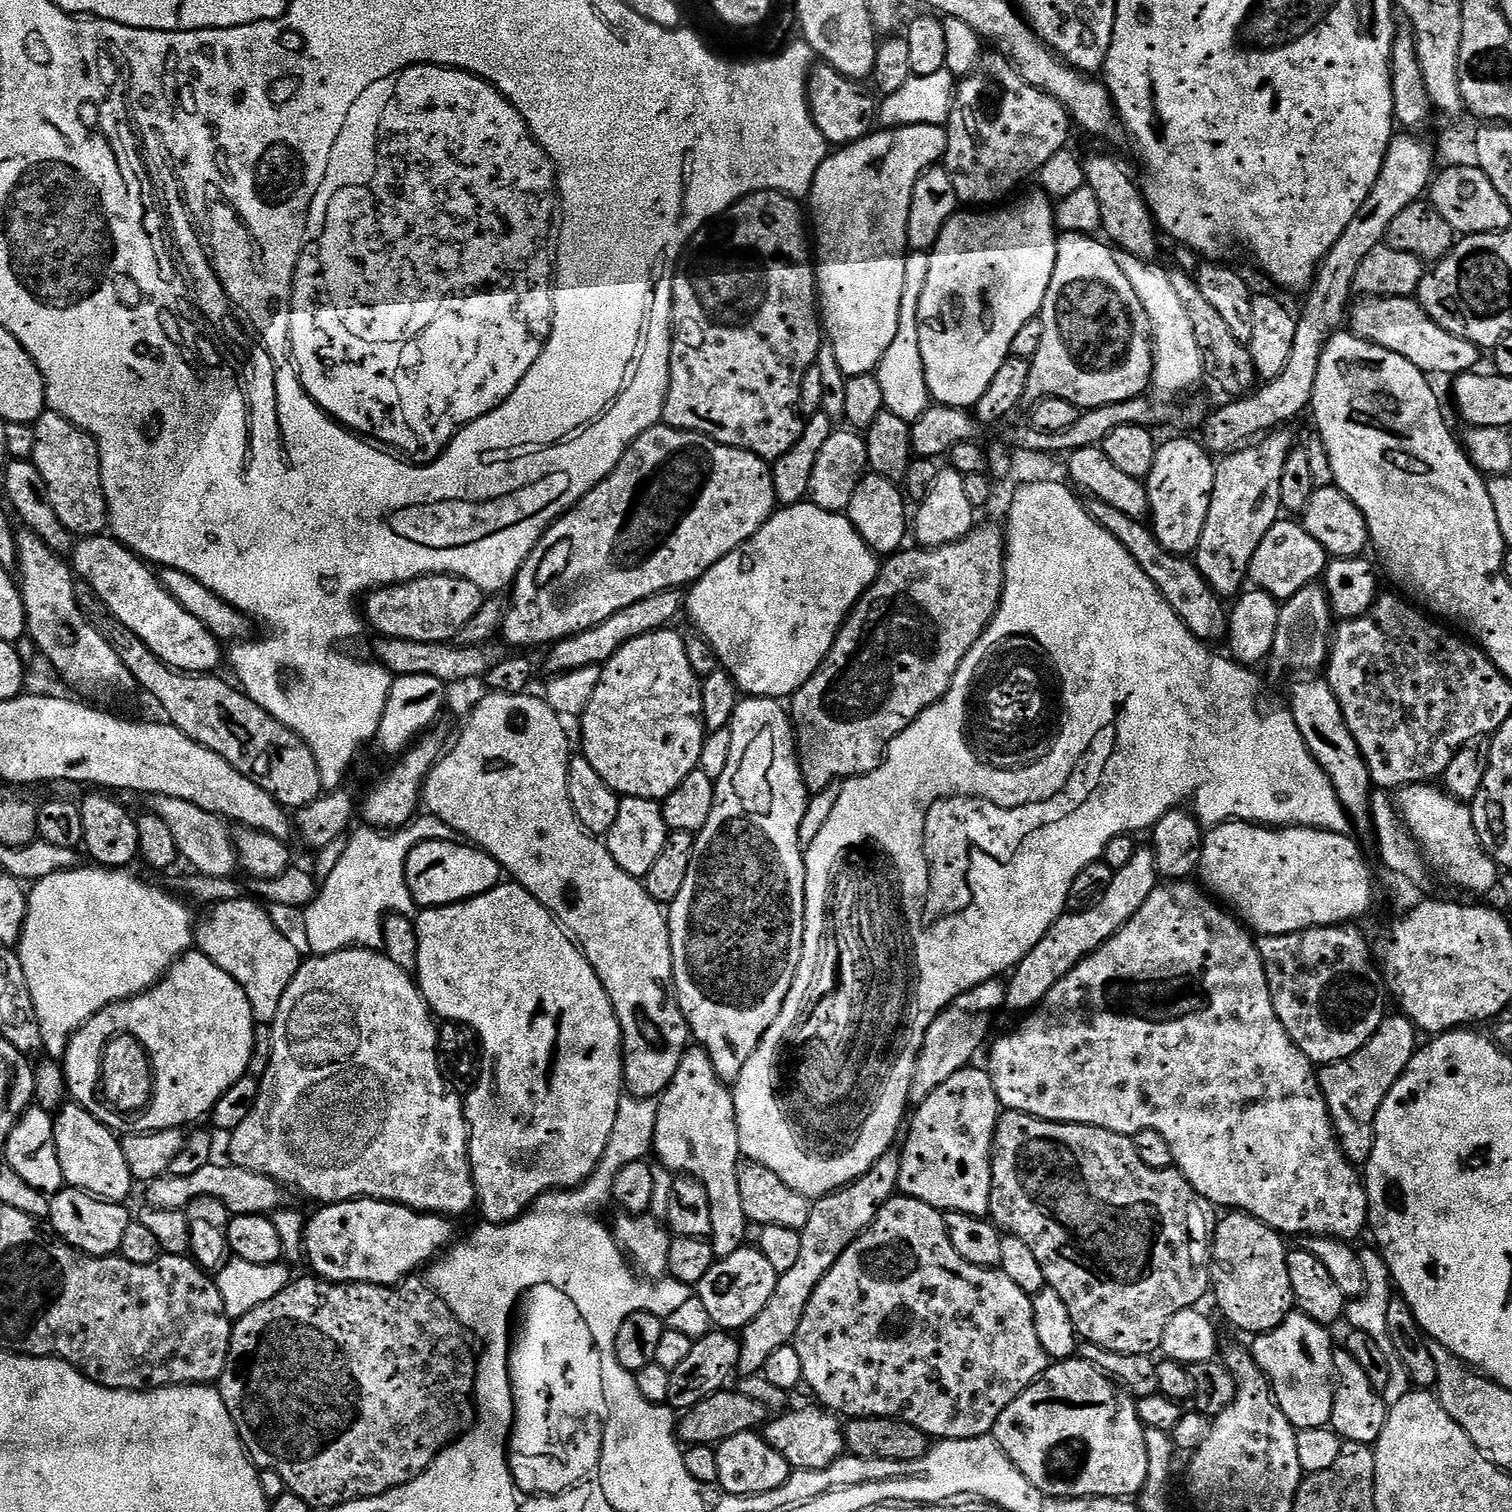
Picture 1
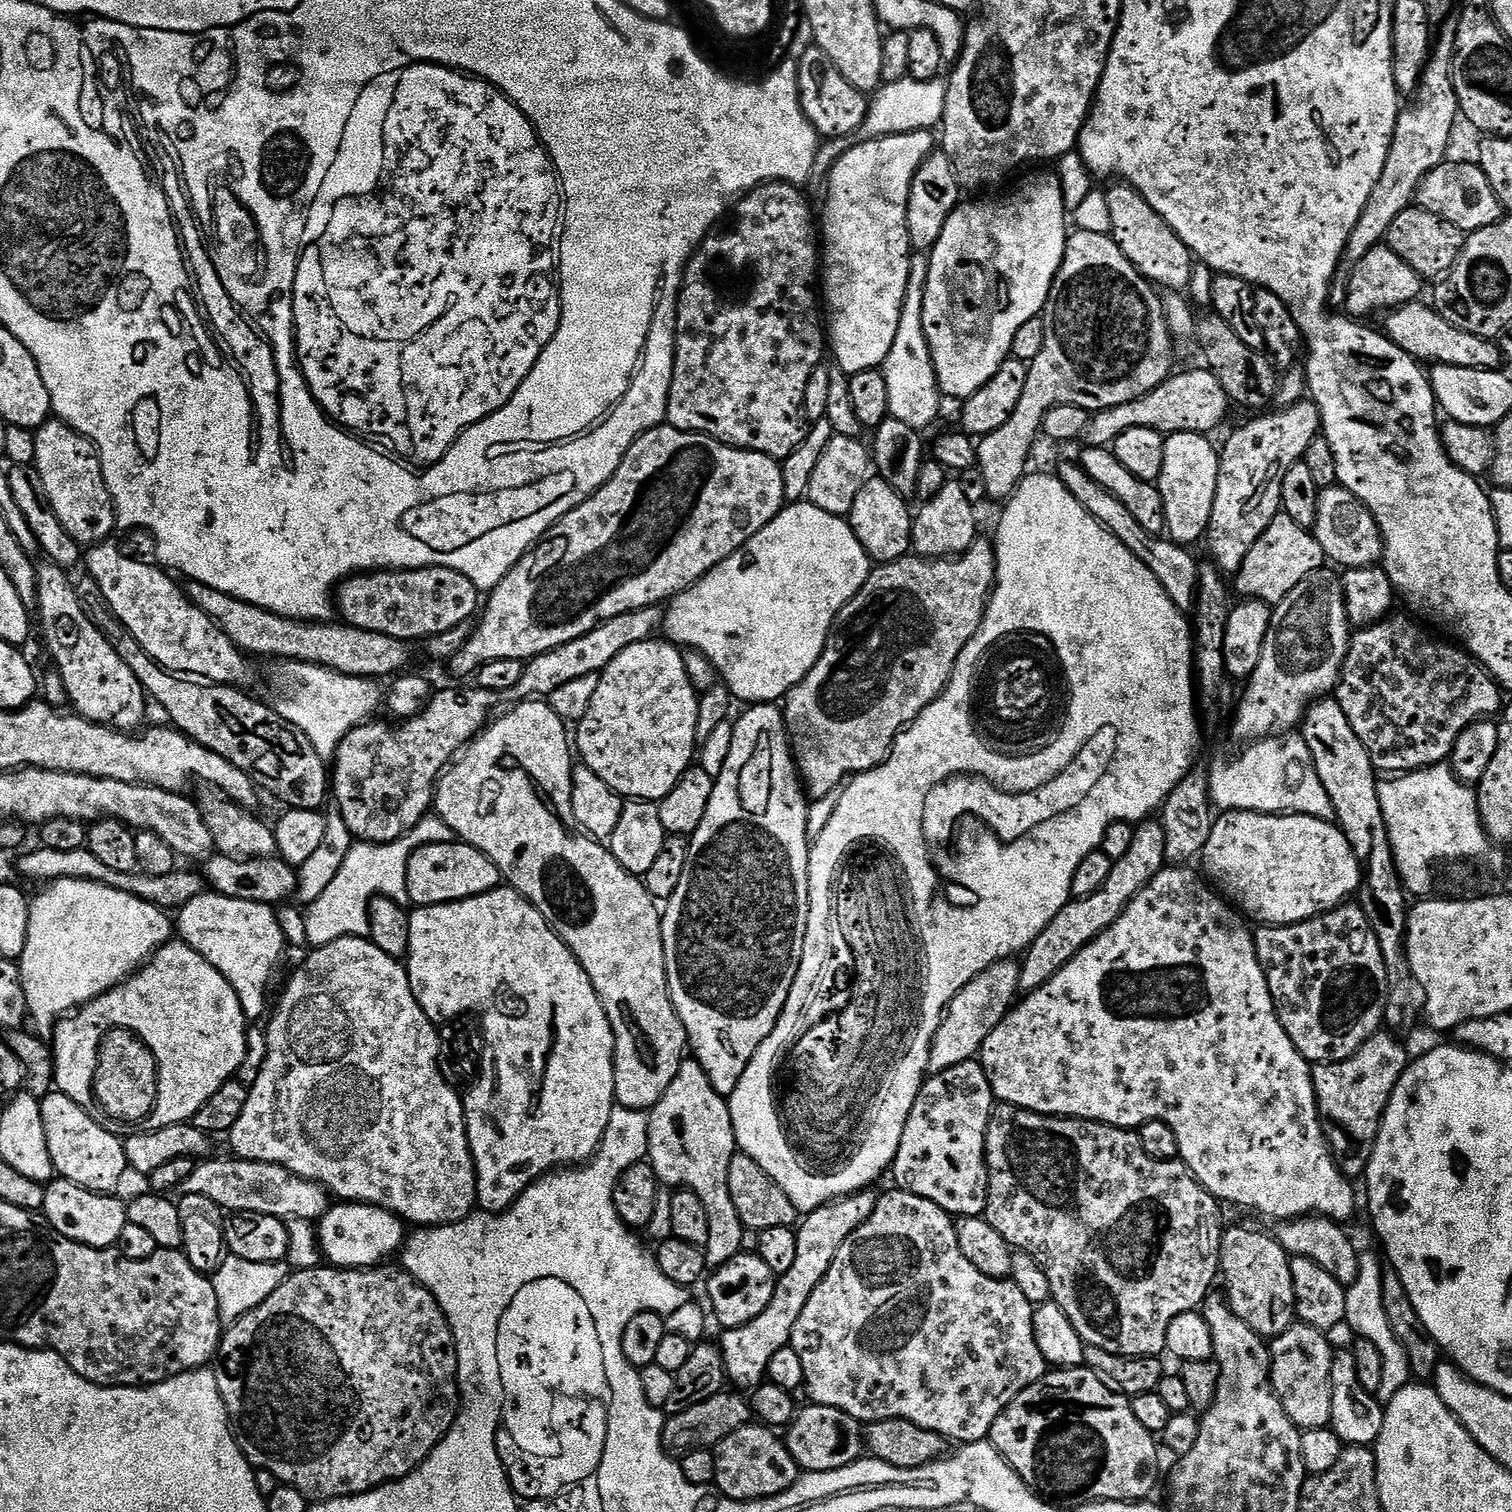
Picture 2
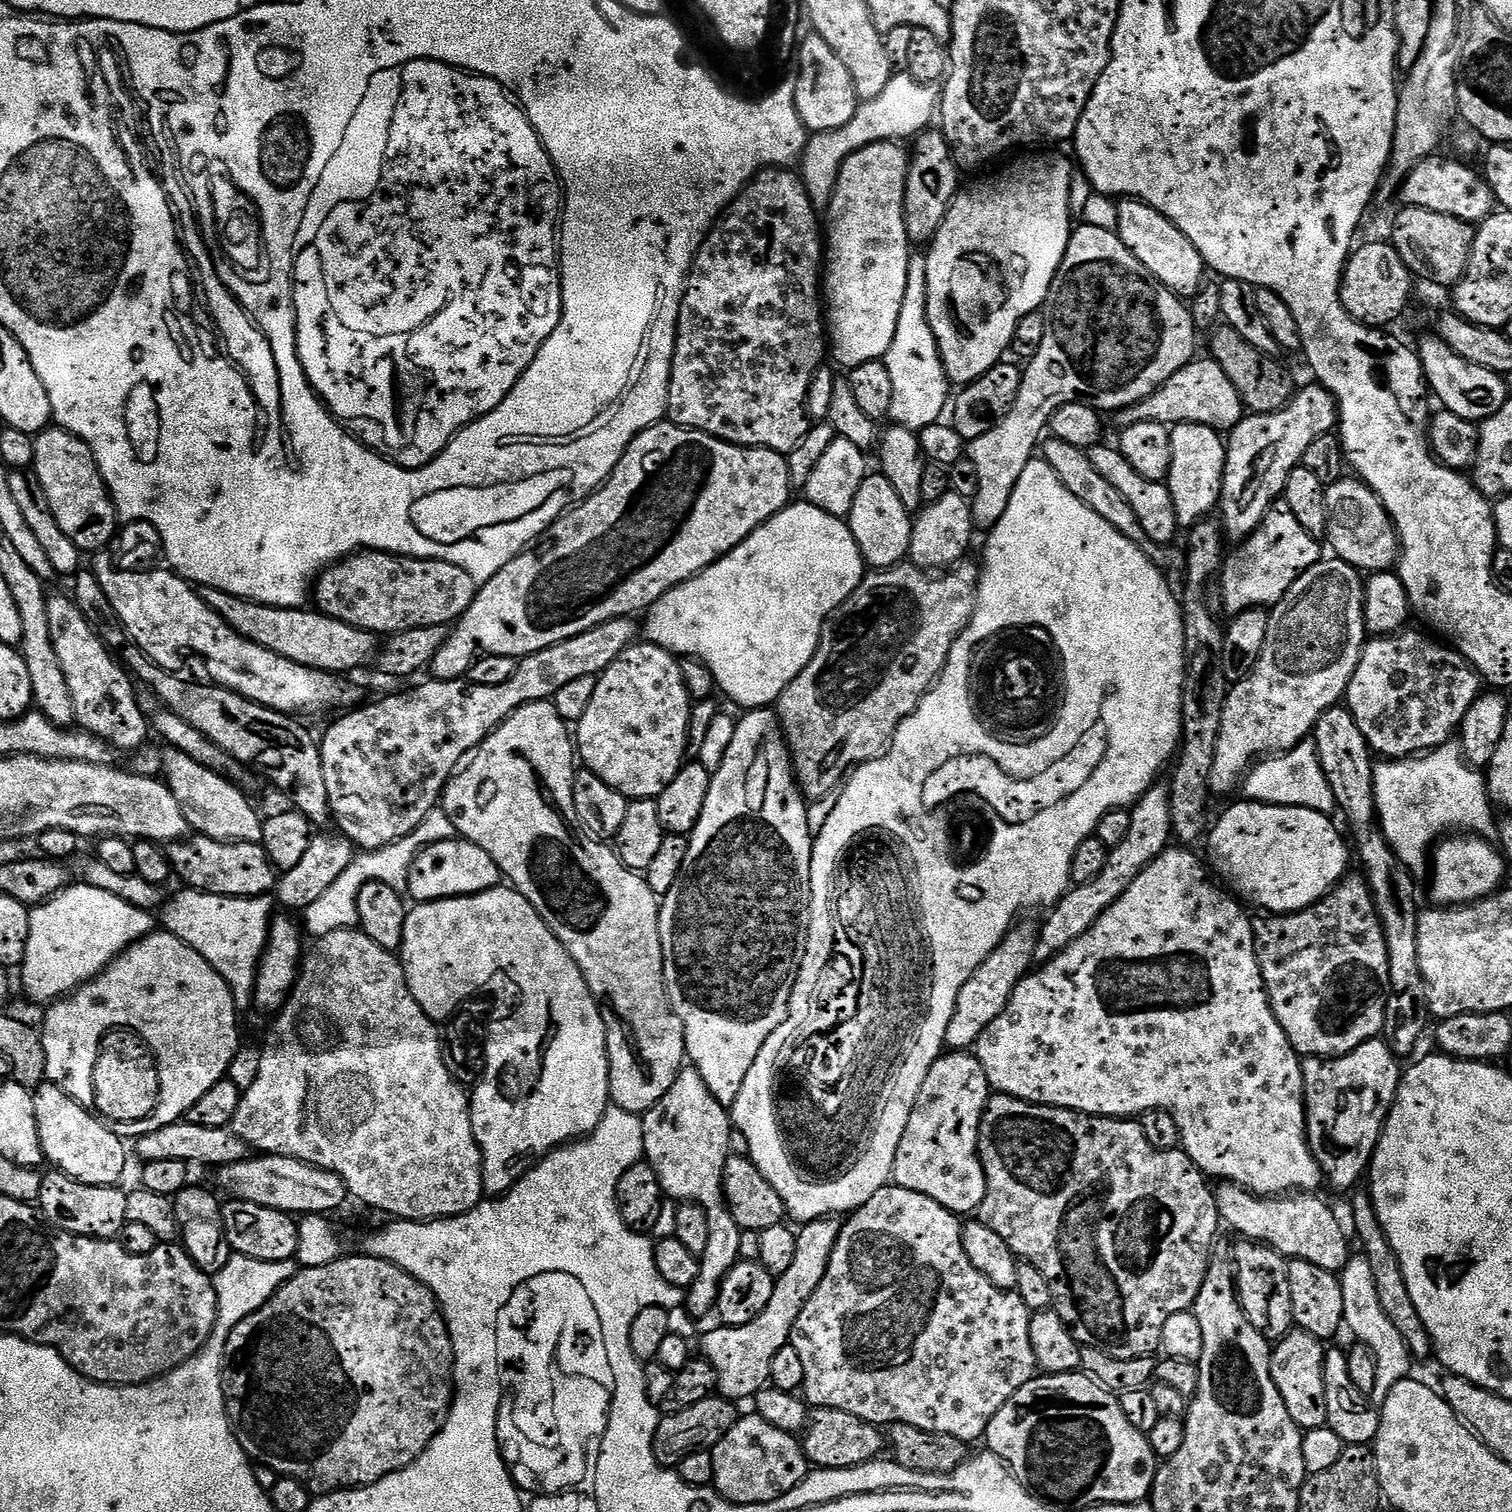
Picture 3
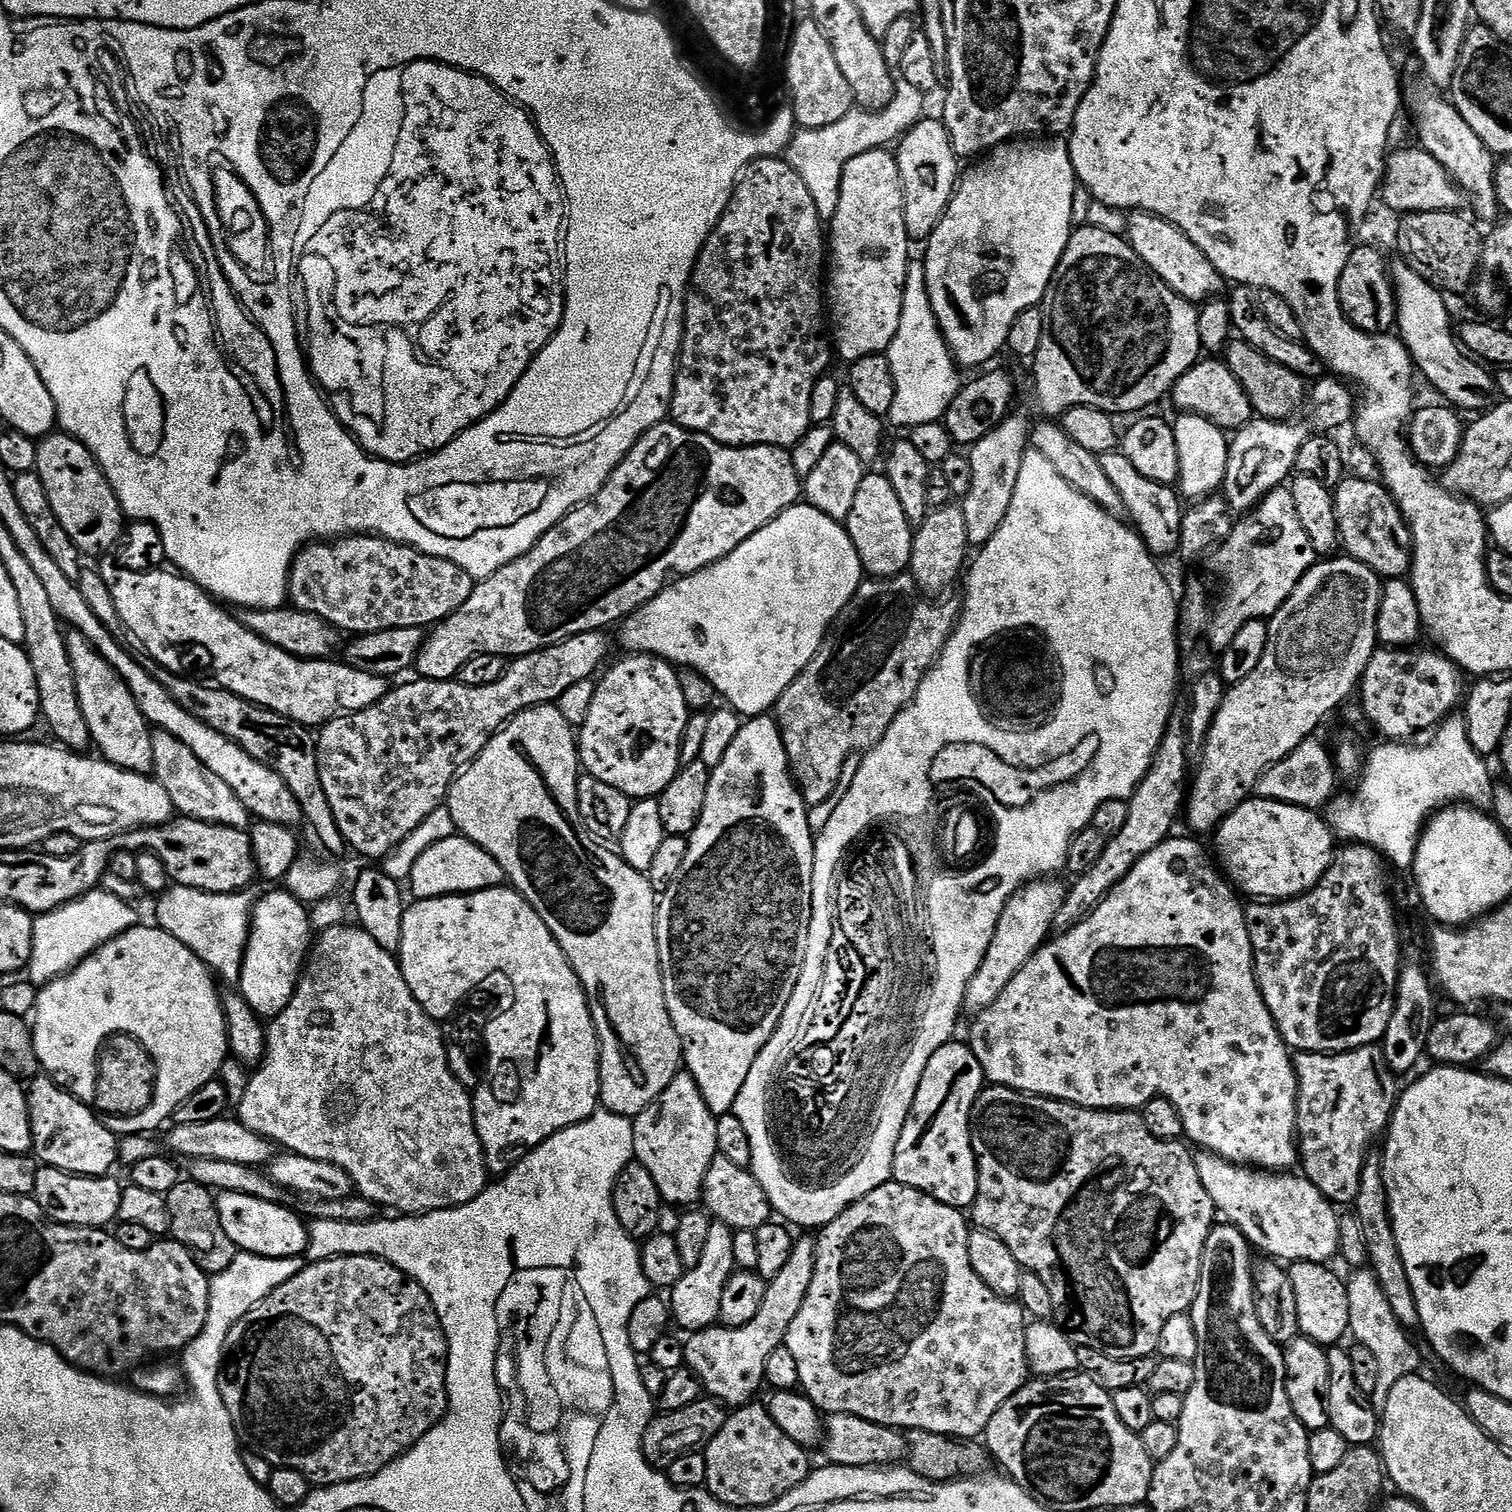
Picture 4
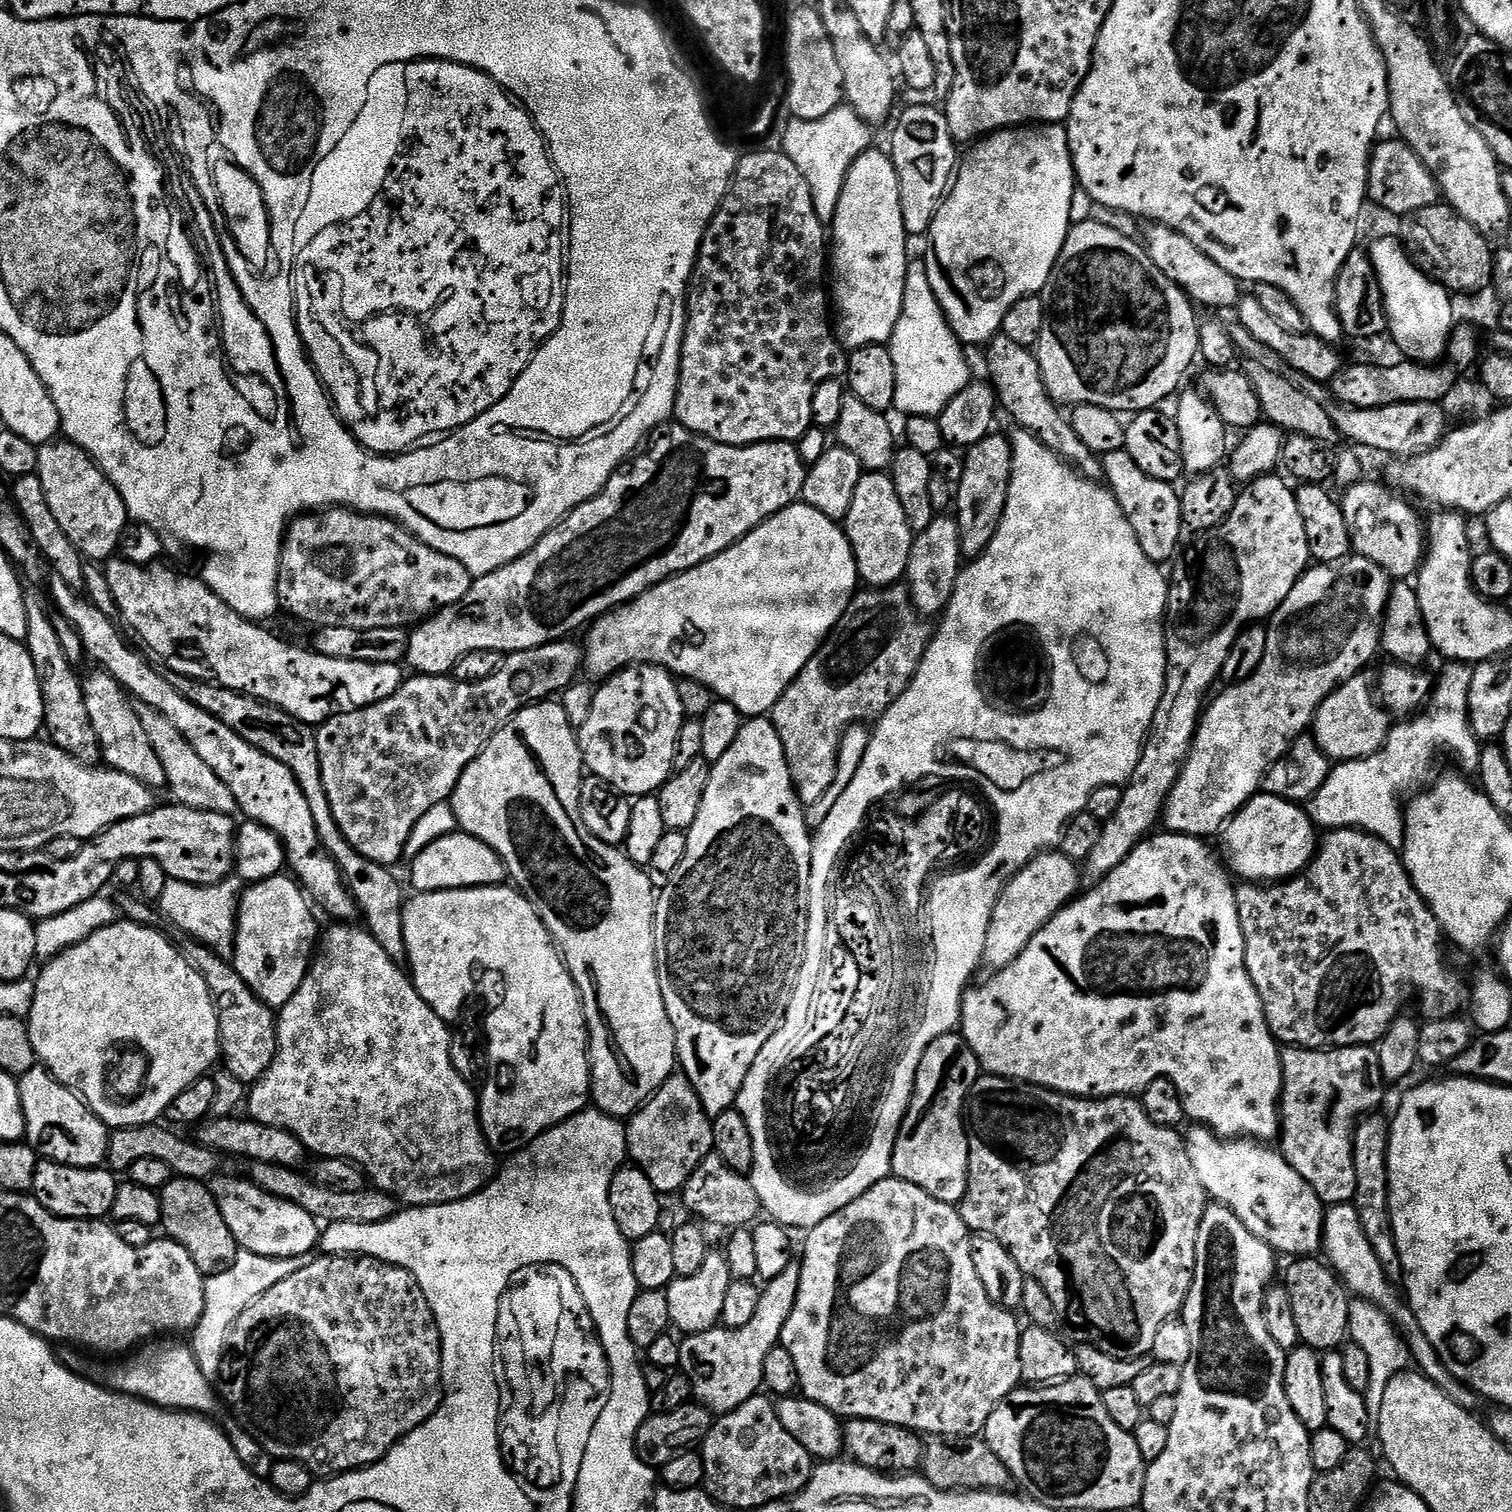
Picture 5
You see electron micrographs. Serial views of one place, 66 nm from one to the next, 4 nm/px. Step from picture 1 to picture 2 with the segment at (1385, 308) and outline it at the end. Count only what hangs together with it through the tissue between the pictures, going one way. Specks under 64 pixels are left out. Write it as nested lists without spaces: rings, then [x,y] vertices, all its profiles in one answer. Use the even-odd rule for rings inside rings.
[[[1413,302],[1401,308],[1393,308],[1387,313],[1388,320],[1382,325],[1383,331],[1401,348],[1416,357],[1417,361],[1432,360],[1433,363],[1462,366],[1463,368],[1486,368],[1496,370],[1501,367],[1502,357],[1499,343],[1495,339],[1470,334],[1466,330],[1458,330],[1446,318],[1442,318],[1431,303]]]

